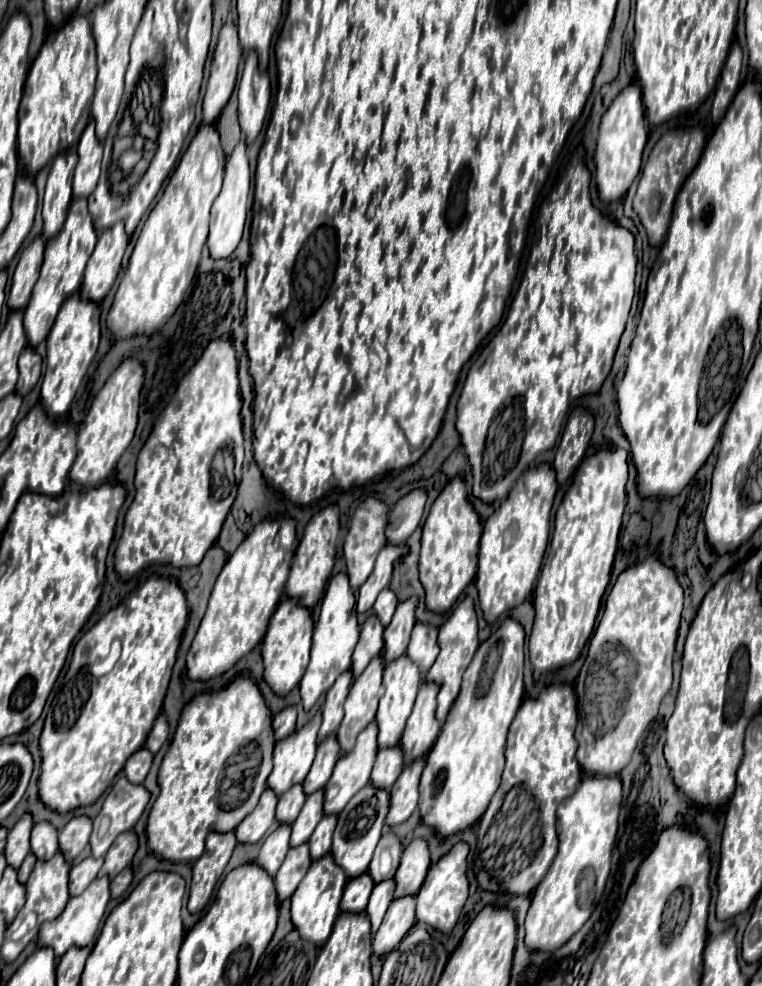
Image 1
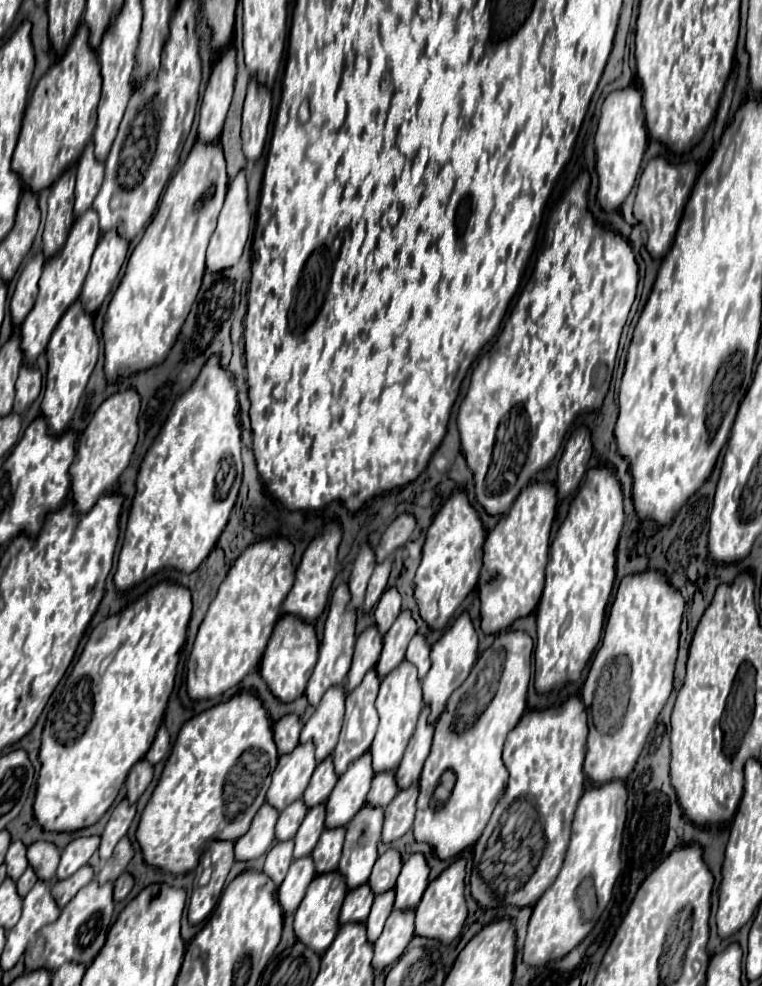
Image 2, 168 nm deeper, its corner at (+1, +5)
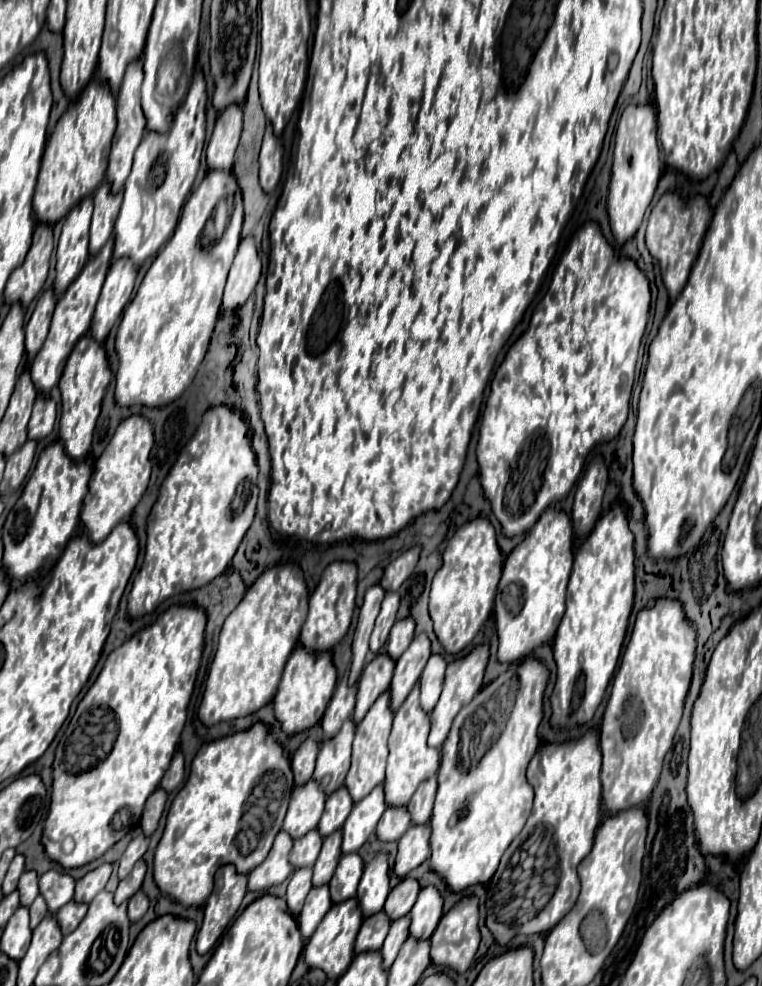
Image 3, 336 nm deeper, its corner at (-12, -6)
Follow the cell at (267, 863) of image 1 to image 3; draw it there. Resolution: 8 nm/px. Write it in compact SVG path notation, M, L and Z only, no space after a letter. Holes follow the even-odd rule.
M310 868L294 870L294 874L290 876L290 882L288 882L288 892L286 892L286 902L294 916L300 914L310 890L312 890L312 870Z

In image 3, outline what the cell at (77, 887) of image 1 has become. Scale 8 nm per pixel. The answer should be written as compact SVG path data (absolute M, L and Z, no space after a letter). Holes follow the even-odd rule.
M74 900L68 902L66 906L62 906L62 910L58 910L56 922L58 922L58 926L60 926L60 930L62 930L64 936L68 936L70 932L76 930L76 926L86 916L86 910L88 910L86 904L76 904Z

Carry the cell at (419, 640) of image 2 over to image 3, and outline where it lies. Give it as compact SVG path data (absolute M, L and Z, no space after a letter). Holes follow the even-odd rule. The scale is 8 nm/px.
M432 654L430 662L426 664L426 670L422 672L422 678L420 678L420 692L422 692L420 702L422 702L424 712L428 712L428 714L434 710L434 706L440 698L444 672L446 672L444 658L438 654Z

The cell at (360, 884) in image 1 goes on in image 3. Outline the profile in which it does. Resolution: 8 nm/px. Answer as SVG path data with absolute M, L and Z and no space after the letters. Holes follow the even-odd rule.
M384 912L374 914L374 918L366 918L356 938L356 954L380 950L388 934L388 928L390 928L390 920L386 918Z

